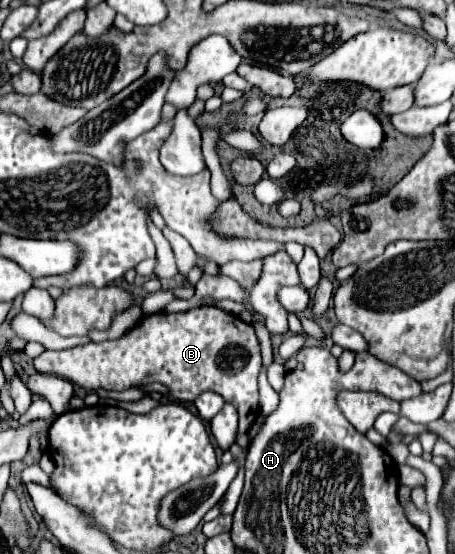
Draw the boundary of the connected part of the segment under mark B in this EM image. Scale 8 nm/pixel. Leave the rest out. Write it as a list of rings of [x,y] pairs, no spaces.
[[[200,306],[188,312],[176,314],[148,314],[138,324],[128,328],[120,340],[106,340],[106,342],[88,342],[84,346],[76,346],[70,350],[58,352],[42,352],[34,358],[34,366],[38,372],[44,374],[58,374],[66,380],[72,380],[88,390],[96,390],[98,386],[104,390],[128,390],[152,382],[162,382],[170,388],[172,398],[182,402],[192,402],[198,398],[200,392],[212,390],[218,392],[226,402],[234,404],[240,414],[240,432],[246,434],[248,428],[254,424],[258,416],[258,372],[262,366],[260,356],[260,342],[254,334],[252,324],[242,322],[236,314],[224,312],[216,306]]]

